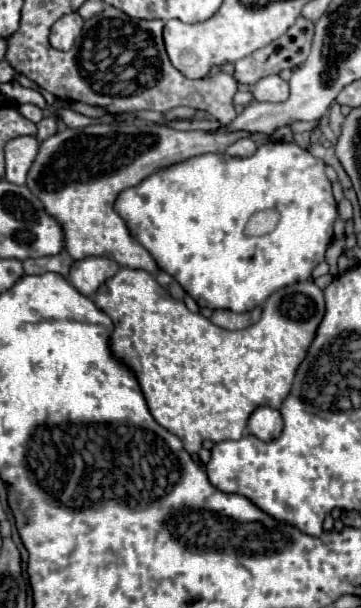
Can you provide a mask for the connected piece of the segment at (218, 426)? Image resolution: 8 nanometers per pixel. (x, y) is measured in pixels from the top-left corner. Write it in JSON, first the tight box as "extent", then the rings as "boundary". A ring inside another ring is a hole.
{"extent":[93,268,325,454],"boundary":[[[121,268],[107,280],[93,296],[93,302],[113,320],[115,330],[111,334],[111,350],[137,374],[153,418],[171,434],[179,436],[189,454],[197,454],[205,440],[239,440],[245,434],[247,420],[255,408],[281,408],[325,314],[323,292],[307,280],[273,292],[263,304],[263,316],[257,324],[231,332],[215,326],[205,316],[187,310],[187,306],[169,296],[149,272],[129,268]]]}

